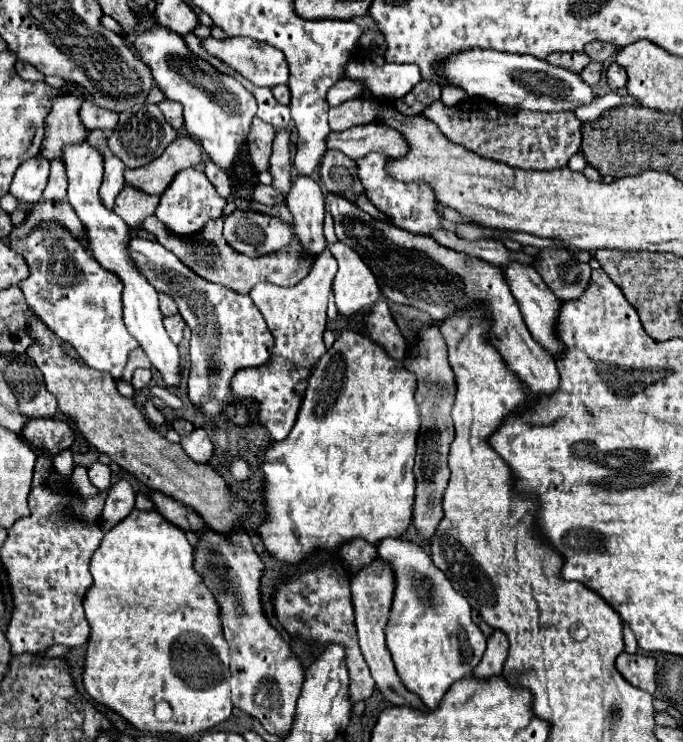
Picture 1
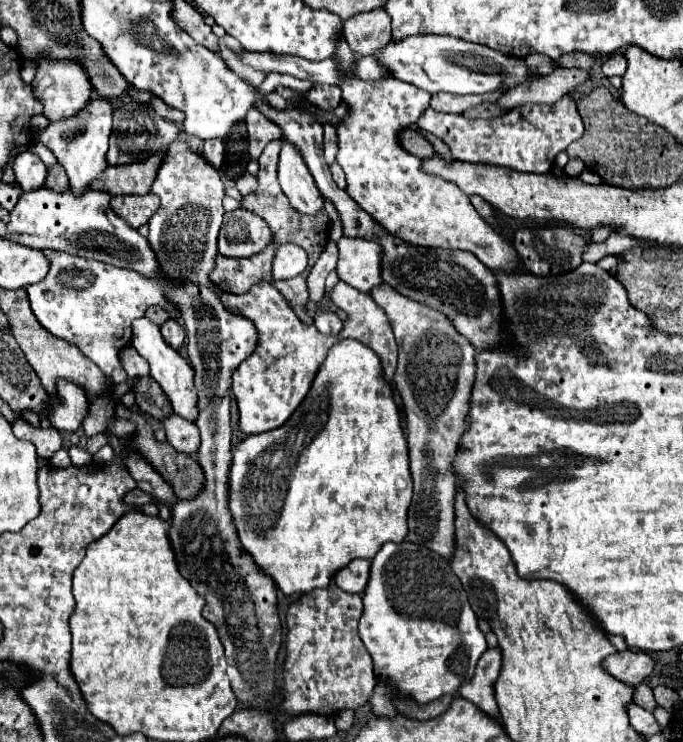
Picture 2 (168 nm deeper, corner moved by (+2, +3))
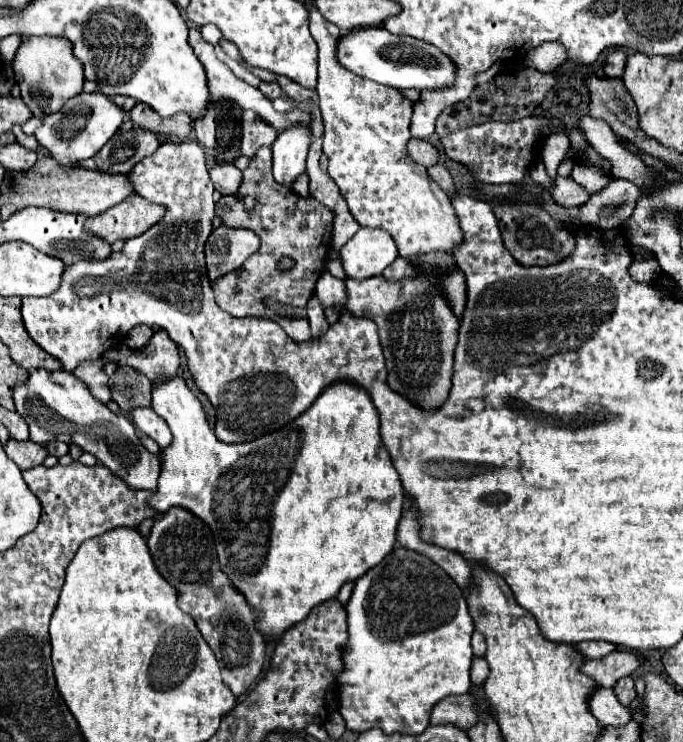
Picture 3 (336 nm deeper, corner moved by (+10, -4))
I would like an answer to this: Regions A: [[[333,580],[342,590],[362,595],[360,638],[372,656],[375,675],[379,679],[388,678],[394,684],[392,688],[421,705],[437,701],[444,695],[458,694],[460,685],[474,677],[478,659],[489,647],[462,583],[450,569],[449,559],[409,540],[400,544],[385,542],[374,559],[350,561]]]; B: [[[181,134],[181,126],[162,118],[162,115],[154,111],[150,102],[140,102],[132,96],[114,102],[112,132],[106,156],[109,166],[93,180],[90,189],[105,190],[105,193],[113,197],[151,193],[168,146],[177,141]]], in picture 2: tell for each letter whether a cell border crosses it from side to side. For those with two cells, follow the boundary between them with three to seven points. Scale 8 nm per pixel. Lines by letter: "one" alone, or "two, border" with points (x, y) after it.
A: two, border (371, 560), (367, 584), (362, 595)
B: two, border (166, 151), (157, 151), (146, 159), (133, 161), (128, 164), (109, 165)

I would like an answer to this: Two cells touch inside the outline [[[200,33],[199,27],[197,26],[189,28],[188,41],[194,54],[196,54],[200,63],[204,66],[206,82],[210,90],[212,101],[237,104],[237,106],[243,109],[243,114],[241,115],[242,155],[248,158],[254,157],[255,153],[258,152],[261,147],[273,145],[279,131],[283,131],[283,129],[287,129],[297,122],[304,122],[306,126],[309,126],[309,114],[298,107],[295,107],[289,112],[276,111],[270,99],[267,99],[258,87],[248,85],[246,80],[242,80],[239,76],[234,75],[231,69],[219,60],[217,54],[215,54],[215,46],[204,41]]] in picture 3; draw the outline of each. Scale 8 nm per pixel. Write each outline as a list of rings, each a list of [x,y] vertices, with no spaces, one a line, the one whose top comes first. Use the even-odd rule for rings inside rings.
[[[197,26],[189,28],[188,41],[194,51],[194,54],[196,54],[200,63],[204,66],[204,71],[206,72],[206,82],[208,84],[208,89],[210,90],[212,101],[233,103],[240,106],[243,110],[254,111],[259,117],[262,117],[264,121],[274,127],[277,132],[283,131],[283,129],[287,129],[297,122],[304,122],[306,126],[309,126],[309,114],[298,107],[295,107],[289,112],[276,111],[270,99],[267,99],[267,97],[260,92],[258,87],[248,85],[246,80],[242,80],[239,76],[234,75],[231,69],[219,60],[217,54],[215,54],[215,46],[211,45],[207,41],[204,41],[200,33],[199,27]]]
[[[243,110],[241,115],[241,154],[252,158],[263,146],[271,146],[278,132],[254,111]]]

